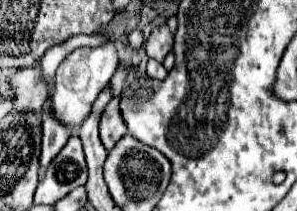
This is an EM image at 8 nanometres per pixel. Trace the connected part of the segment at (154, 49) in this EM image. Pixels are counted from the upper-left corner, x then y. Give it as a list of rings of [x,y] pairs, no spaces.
[[[160,25],[160,27],[152,29],[150,37],[146,39],[146,55],[150,59],[156,59],[158,63],[162,63],[164,57],[172,51],[172,43],[174,43],[172,33],[168,31],[166,25]]]

